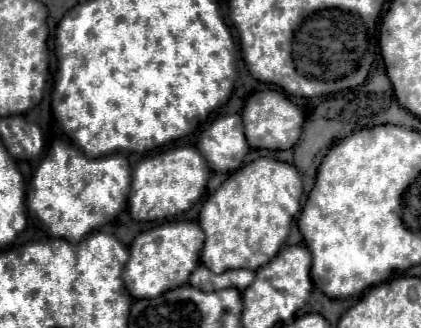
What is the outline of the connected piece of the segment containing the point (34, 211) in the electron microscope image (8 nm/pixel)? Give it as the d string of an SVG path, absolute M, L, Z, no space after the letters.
M54 140L32 178L26 198L27 212L32 222L46 230L52 238L64 238L76 244L94 228L112 222L126 206L128 192L130 192L130 164L124 156L110 154L102 158L86 158L80 148L64 140Z

